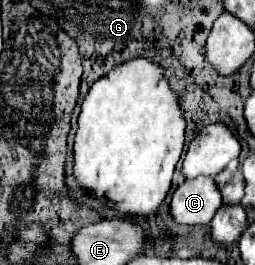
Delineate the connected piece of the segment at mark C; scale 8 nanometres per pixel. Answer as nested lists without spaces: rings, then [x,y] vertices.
[[[196,178],[180,184],[170,202],[170,214],[176,224],[208,226],[222,206],[222,196],[214,178]]]

